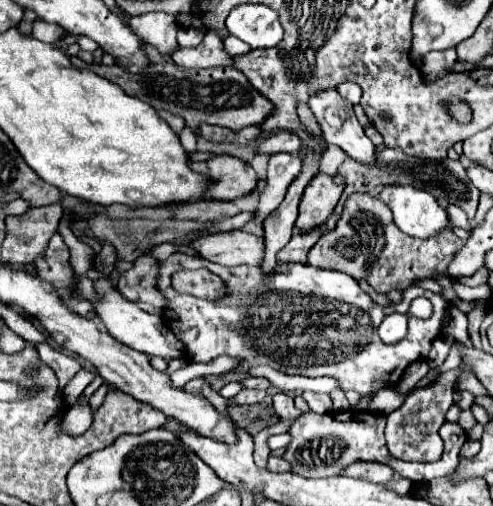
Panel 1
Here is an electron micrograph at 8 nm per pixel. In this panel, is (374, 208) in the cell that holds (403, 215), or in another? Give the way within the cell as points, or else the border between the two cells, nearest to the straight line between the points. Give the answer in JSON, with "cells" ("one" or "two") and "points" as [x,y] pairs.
{"cells":"two","points":[[379,197],[382,202],[385,202],[390,207],[396,226],[408,236],[430,239],[451,228]]}

